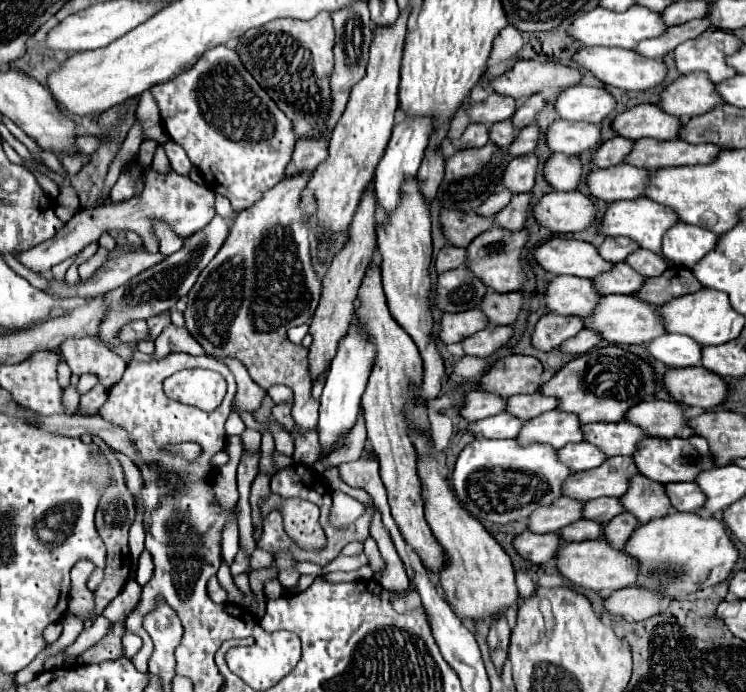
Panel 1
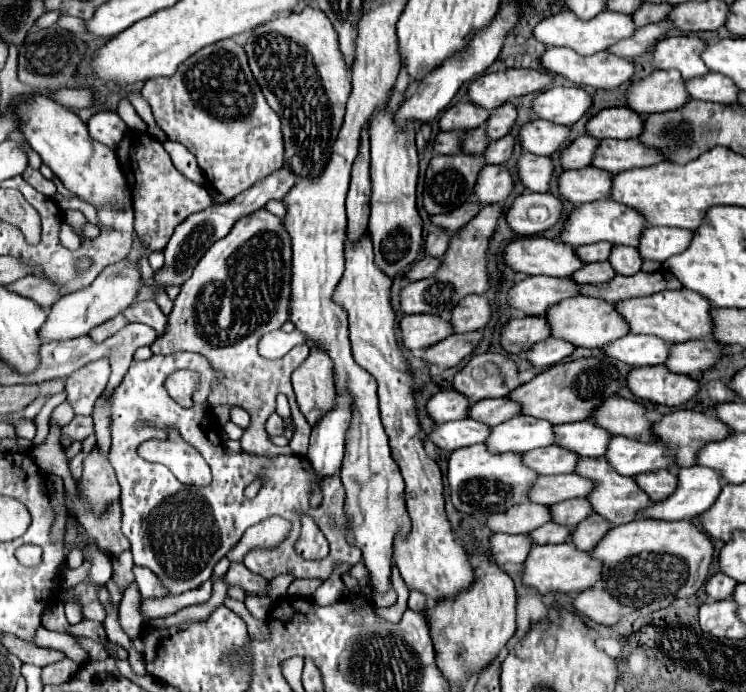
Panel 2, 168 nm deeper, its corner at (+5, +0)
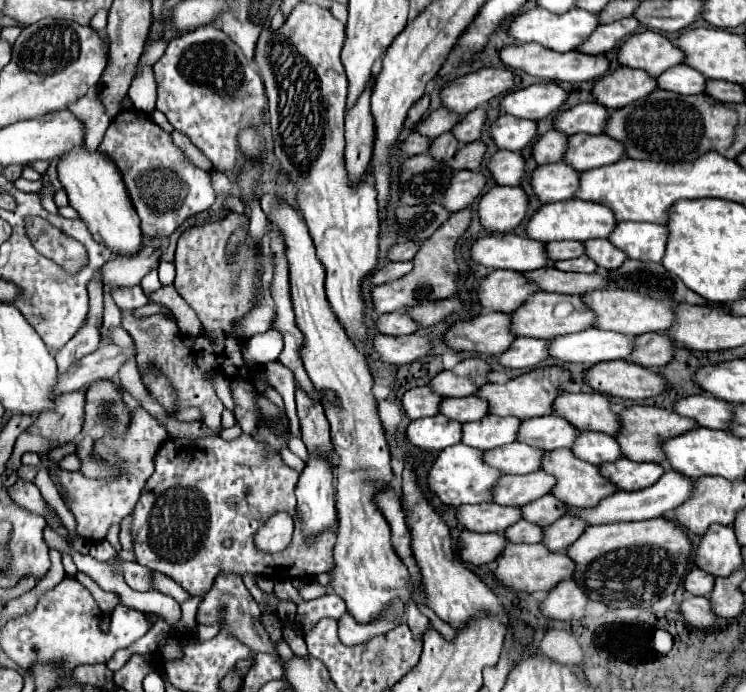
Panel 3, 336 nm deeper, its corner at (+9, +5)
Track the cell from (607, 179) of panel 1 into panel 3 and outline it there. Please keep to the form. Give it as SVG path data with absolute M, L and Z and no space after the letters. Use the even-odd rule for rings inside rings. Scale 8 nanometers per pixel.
M564 162L536 166L530 176L530 186L534 196L544 204L568 200L578 188L578 172Z

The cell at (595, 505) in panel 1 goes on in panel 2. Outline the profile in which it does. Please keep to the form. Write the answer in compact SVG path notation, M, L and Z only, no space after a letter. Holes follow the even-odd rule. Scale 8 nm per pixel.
M572 499L572 501L562 501L562 503L556 503L552 507L554 511L554 521L556 523L562 523L562 525L570 525L570 527L576 527L580 521L584 521L588 515L594 513L592 505L588 499Z

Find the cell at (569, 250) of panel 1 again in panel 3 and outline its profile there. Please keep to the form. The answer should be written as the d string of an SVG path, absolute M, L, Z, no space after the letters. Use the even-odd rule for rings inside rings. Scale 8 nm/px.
M490 234L478 238L470 246L470 256L474 262L486 268L506 268L526 272L550 266L550 262L546 262L546 254L542 254L542 246L544 244L530 240L526 236Z

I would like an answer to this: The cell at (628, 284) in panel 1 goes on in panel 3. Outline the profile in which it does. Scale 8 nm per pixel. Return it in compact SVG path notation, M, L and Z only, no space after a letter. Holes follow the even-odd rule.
M578 256L572 260L560 260L554 264L554 268L564 270L564 272L596 272L596 262L586 258L586 256Z

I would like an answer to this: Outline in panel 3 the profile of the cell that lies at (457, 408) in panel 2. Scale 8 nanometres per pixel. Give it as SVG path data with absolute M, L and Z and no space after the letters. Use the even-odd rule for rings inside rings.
M428 386L412 388L402 396L402 410L410 420L434 416L434 414L438 414L440 400L442 398L438 394L434 394Z

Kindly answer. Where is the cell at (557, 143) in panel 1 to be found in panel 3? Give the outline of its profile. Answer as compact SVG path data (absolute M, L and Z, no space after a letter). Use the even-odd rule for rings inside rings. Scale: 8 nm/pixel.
M508 114L498 116L490 128L490 138L500 150L522 150L536 138L536 122L510 118Z

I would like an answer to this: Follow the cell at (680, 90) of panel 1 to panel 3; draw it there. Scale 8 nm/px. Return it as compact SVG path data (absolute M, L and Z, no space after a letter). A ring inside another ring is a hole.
M622 66L614 72L608 72L604 78L596 80L592 96L604 108L616 110L638 98L646 98L646 94L650 94L650 90L656 88L658 86L654 76L646 74L644 70Z

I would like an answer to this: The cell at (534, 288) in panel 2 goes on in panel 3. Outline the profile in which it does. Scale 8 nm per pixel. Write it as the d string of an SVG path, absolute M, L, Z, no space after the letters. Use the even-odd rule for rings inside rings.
M492 270L482 278L478 288L478 302L486 310L510 314L518 308L532 292L538 292L538 286L528 284L522 274L512 270Z

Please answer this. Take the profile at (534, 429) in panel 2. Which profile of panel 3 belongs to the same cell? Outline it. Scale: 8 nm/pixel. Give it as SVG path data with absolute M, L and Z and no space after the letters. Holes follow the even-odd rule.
M486 414L486 418L478 422L466 422L462 424L462 444L490 450L504 444L514 442L514 434L518 434L520 420L514 416L500 418L494 414Z

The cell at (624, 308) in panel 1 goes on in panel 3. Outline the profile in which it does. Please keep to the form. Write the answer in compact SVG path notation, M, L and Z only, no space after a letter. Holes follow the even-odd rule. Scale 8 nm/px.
M536 292L536 294L530 294L528 300L510 314L510 332L514 336L550 340L558 334L570 334L570 332L590 328L592 322L594 322L594 314L590 314L590 310L586 310L586 304L580 300L580 296Z

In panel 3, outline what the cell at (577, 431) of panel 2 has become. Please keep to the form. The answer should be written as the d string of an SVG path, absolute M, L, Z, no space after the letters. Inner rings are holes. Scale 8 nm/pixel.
M548 414L522 420L516 440L526 442L528 446L540 450L556 450L556 448L570 448L570 442L574 442L576 436L578 432L564 418Z

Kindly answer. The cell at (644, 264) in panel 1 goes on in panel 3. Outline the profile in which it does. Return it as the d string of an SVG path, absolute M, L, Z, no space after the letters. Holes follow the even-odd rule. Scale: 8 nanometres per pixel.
M586 240L584 248L584 254L604 270L618 268L626 260L626 254L622 254L616 246L610 246L608 240Z

